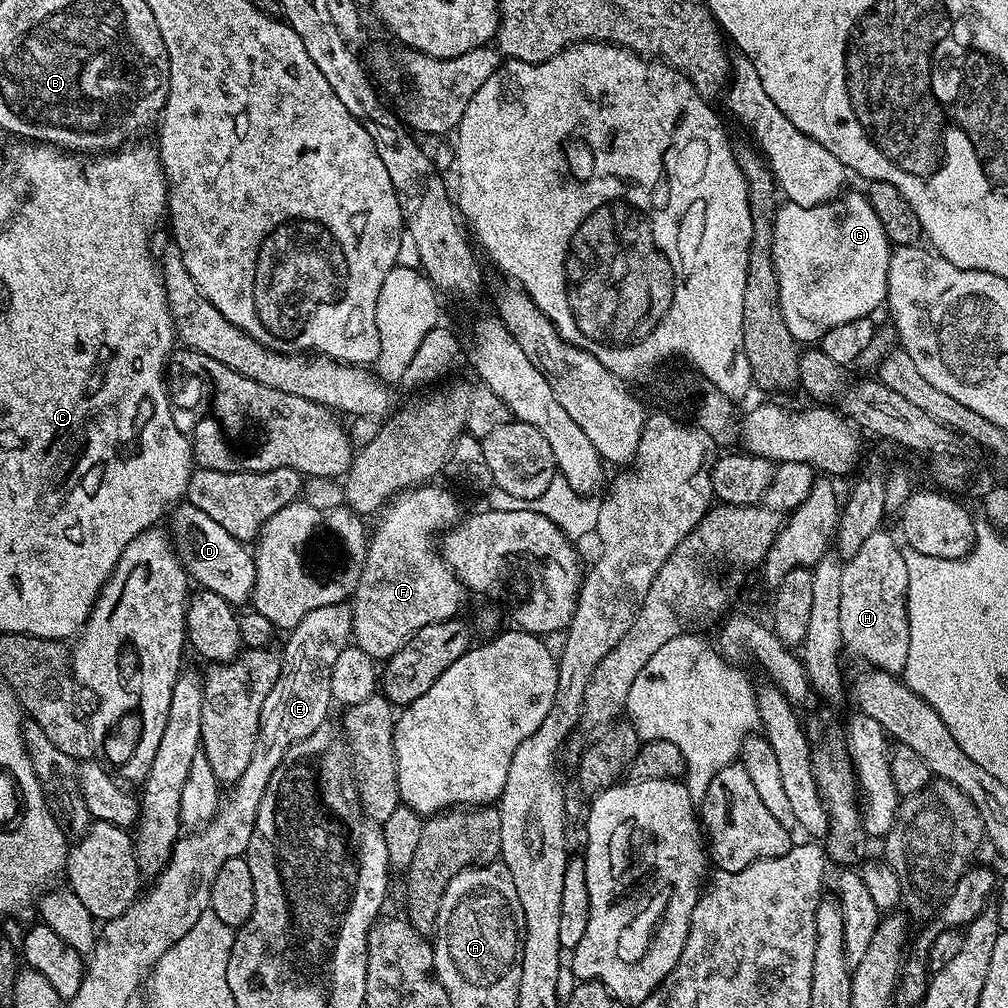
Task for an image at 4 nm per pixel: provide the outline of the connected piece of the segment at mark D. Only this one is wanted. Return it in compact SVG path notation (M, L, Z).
M181 502L171 509L170 521L172 520L172 532L170 528L170 536L174 541L175 551L178 553L180 561L183 562L184 568L188 571L189 577L193 581L196 580L201 589L205 592L213 592L218 594L218 598L226 598L226 602L233 606L241 606L240 604L248 604L252 599L252 591L256 585L256 558L251 551L248 552L241 541L235 540L230 534L226 534L226 530L222 530L222 526L218 526L218 522L214 522L214 518L210 518L210 514L202 514L202 510L198 510L198 506L187 502Z

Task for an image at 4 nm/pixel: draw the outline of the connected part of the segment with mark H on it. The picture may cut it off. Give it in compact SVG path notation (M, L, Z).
M881 530L870 534L870 538L866 538L865 544L858 550L858 554L854 554L854 558L850 558L844 564L842 570L842 606L838 610L838 622L842 626L842 638L844 639L845 649L850 653L853 652L860 660L865 660L865 665L871 666L873 669L881 672L890 672L893 674L903 673L906 666L906 654L910 650L910 630L908 629L908 579L906 578L906 558L904 557L901 545L891 536L887 530Z

